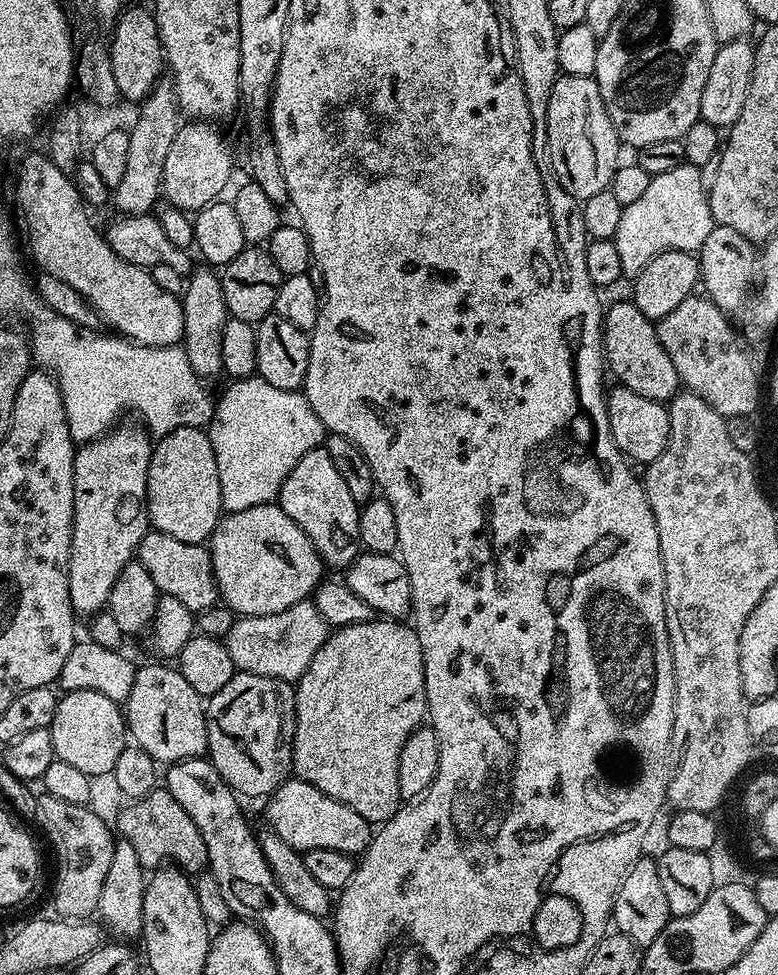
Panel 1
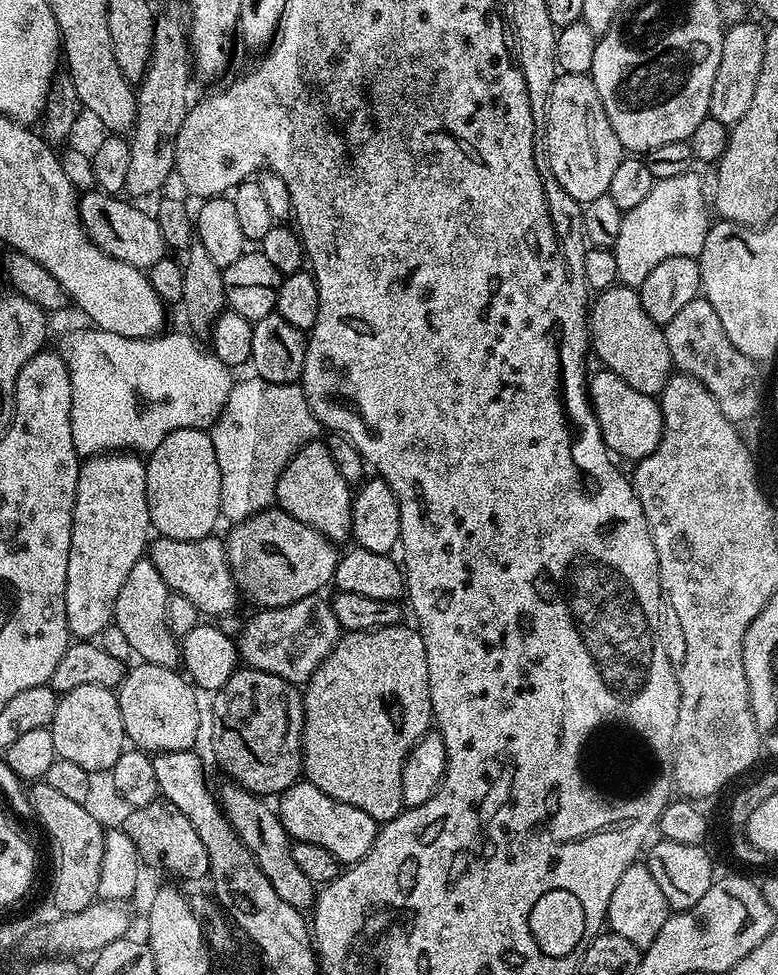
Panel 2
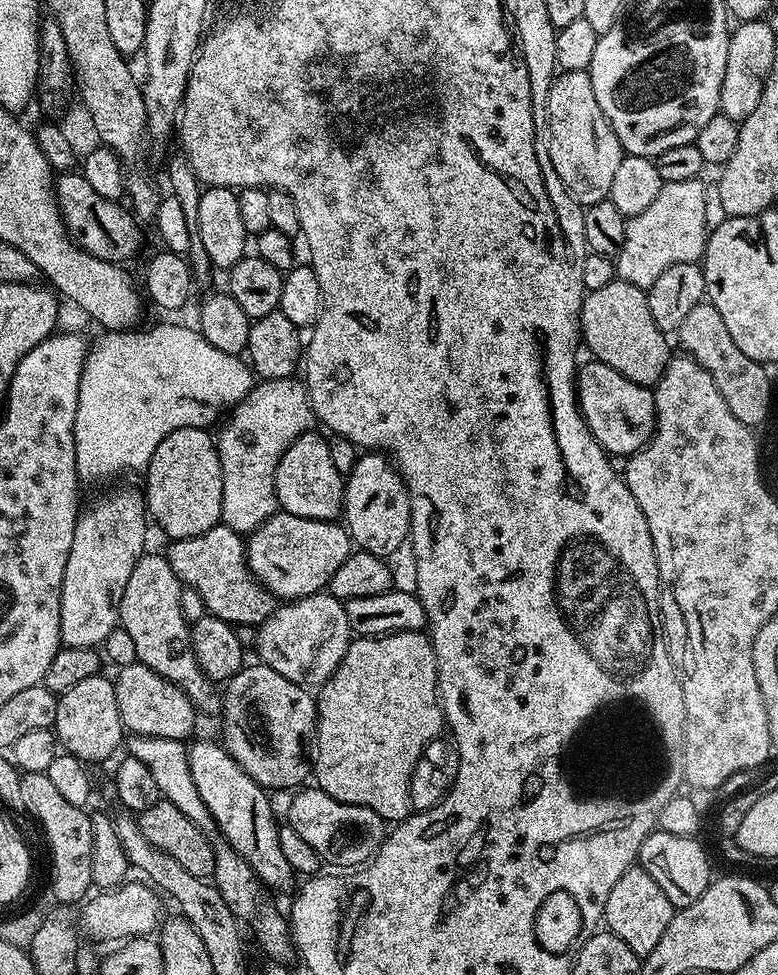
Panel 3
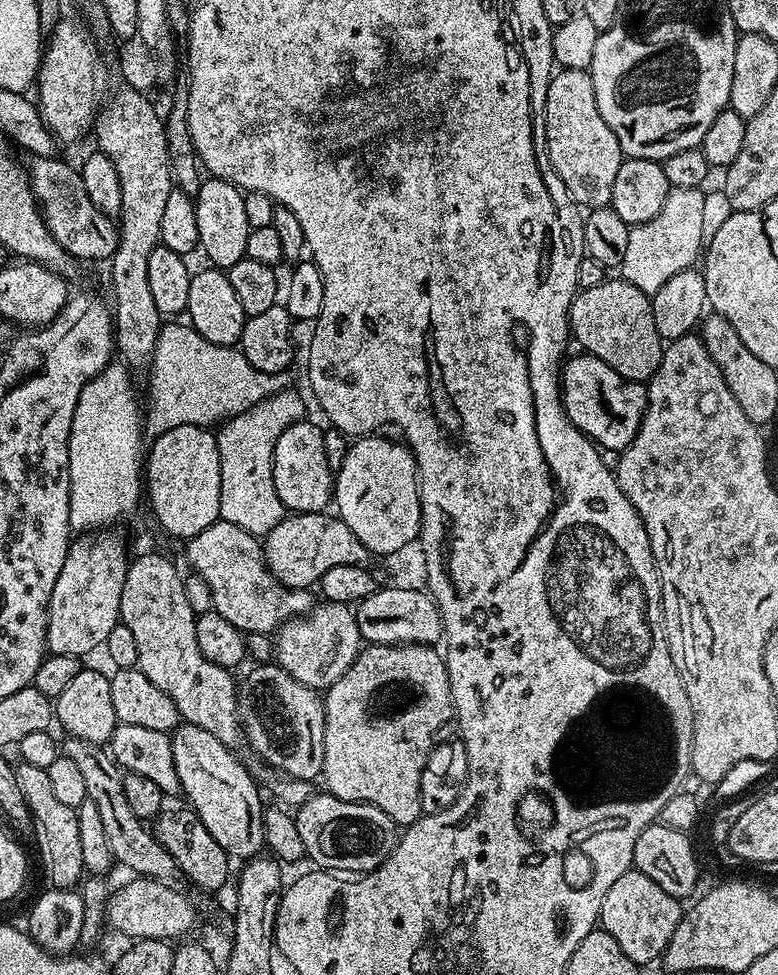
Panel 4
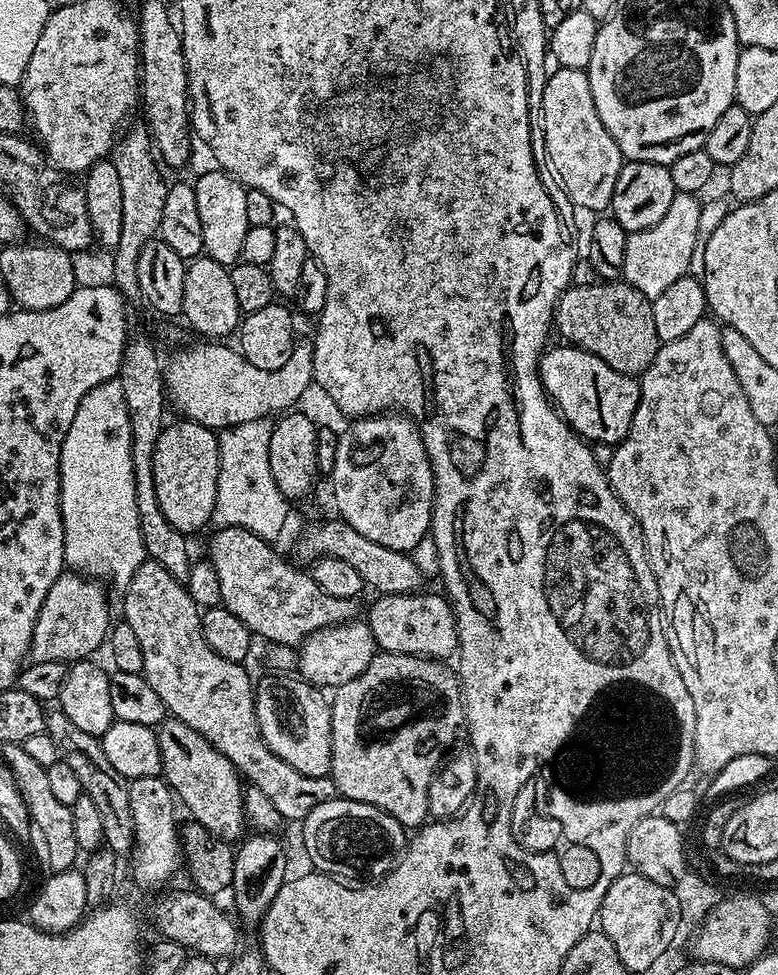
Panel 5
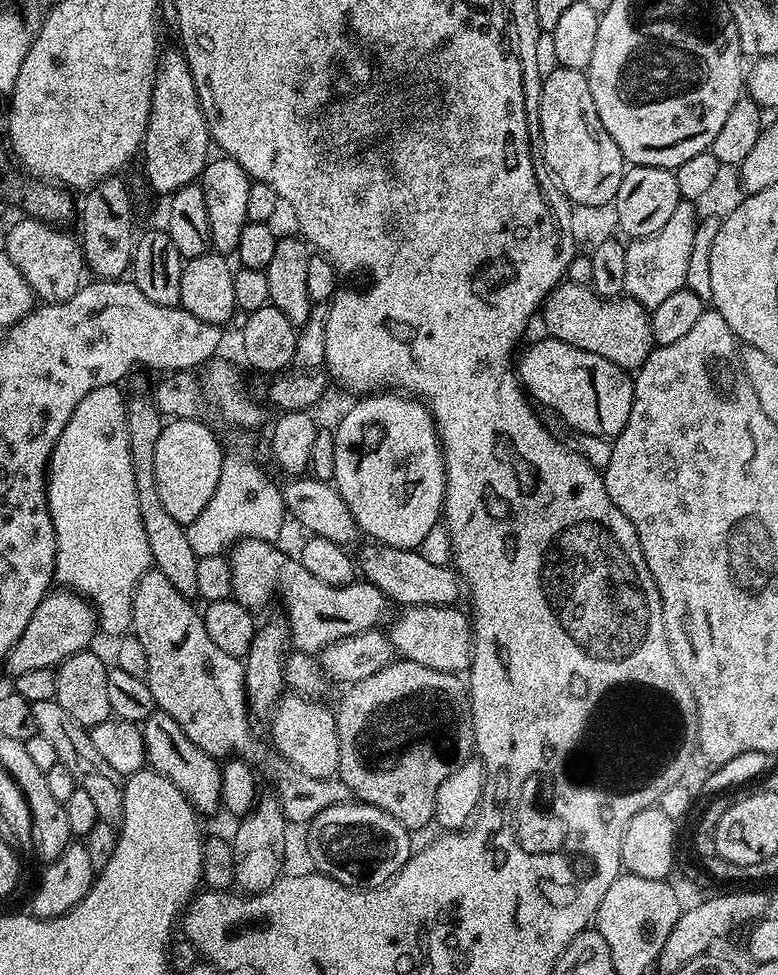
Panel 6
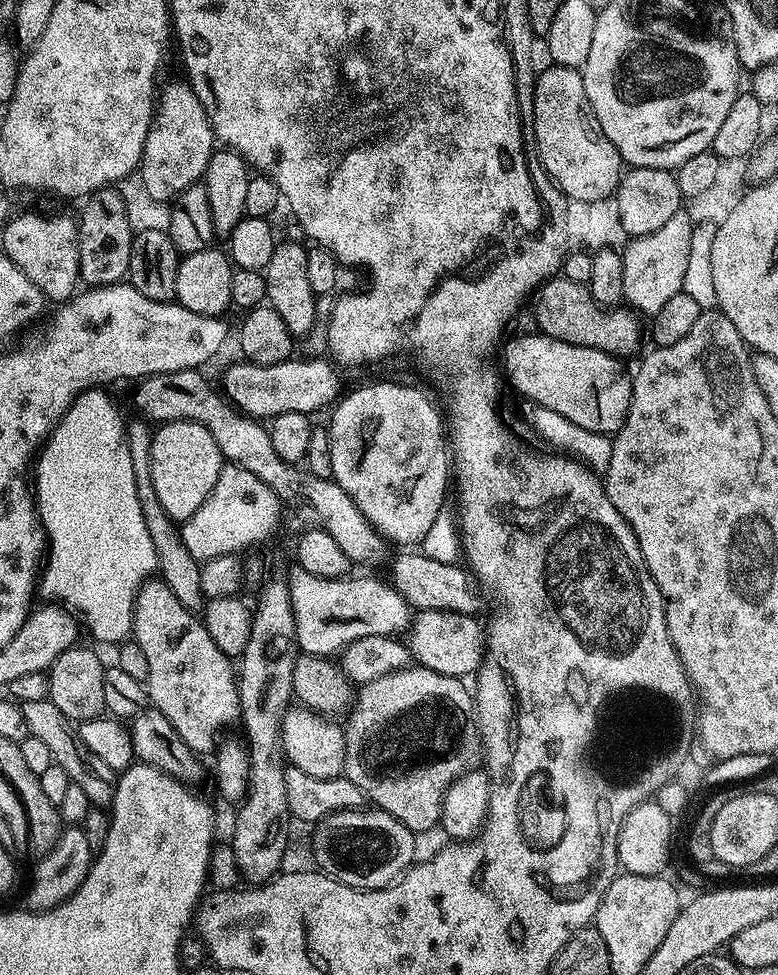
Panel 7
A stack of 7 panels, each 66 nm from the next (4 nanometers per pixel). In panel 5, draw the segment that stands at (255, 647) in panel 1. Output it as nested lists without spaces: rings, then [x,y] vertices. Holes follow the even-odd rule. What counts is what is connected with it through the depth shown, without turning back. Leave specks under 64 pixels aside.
[[[360,618],[348,620],[345,624],[332,624],[307,636],[298,648],[298,672],[321,690],[335,690],[350,682],[350,678],[358,678],[377,654],[376,639],[370,634],[370,626]]]

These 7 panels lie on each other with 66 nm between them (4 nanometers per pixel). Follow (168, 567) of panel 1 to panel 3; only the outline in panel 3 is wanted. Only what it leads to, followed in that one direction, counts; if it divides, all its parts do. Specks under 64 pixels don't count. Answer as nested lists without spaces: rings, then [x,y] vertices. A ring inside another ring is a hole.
[[[224,523],[215,524],[213,528],[206,530],[202,536],[174,540],[167,546],[169,547],[166,549],[168,561],[181,585],[185,588],[196,588],[198,594],[202,594],[202,602],[211,615],[222,618],[226,623],[233,626],[240,624],[258,626],[263,620],[270,618],[270,614],[278,606],[277,597],[267,591],[248,568],[248,549],[245,537],[239,532],[230,530]]]

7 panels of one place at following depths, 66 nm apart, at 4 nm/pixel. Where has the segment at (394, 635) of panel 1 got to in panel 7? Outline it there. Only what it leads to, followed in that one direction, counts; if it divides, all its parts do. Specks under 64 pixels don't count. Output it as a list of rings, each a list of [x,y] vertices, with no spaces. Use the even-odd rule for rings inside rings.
[[[410,666],[363,685],[347,717],[343,775],[354,782],[354,786],[358,786],[371,803],[373,800],[379,811],[398,818],[398,822],[411,832],[423,834],[432,827],[435,829],[440,823],[442,804],[453,782],[468,772],[477,771],[485,763],[486,749],[484,738],[480,735],[480,722],[476,719],[476,702],[470,688],[468,692],[464,684],[467,683],[459,676]]]

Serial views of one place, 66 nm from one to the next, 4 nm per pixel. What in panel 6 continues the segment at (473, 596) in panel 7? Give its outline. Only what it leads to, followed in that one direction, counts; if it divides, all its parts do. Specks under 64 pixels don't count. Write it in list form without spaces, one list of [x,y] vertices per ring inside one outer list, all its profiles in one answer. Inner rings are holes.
[[[375,542],[369,543],[369,548],[364,548],[358,555],[358,568],[363,579],[367,583],[373,584],[375,588],[383,592],[391,601],[400,606],[411,606],[413,604],[442,604],[445,606],[459,605],[462,600],[462,581],[455,567],[448,564],[435,564],[426,562],[418,550],[410,548],[391,548],[385,544],[379,545]]]

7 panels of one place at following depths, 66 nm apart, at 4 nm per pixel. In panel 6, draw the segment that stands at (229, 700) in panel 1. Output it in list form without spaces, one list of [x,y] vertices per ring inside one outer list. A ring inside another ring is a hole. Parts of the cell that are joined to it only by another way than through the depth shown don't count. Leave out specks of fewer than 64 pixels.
[[[285,694],[281,696],[280,701],[276,704],[276,711],[270,717],[270,725],[272,724],[272,740],[276,743],[275,751],[284,759],[288,760],[298,770],[302,770],[302,774],[310,774],[310,778],[326,778],[327,776],[336,776],[340,771],[340,742],[338,740],[338,726],[336,725],[336,713],[330,707],[320,704],[324,702],[317,702],[315,699],[299,694]]]

